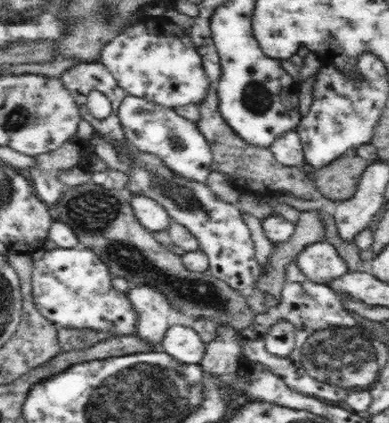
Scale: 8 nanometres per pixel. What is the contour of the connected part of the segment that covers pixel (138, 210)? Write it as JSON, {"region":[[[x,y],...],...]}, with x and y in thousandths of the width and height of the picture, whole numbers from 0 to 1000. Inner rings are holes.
{"region":[[[355,463],[337,475],[350,518],[380,548],[411,553],[411,548],[432,548],[447,534],[450,520],[437,513],[422,489],[398,475],[370,468],[370,463]]]}

